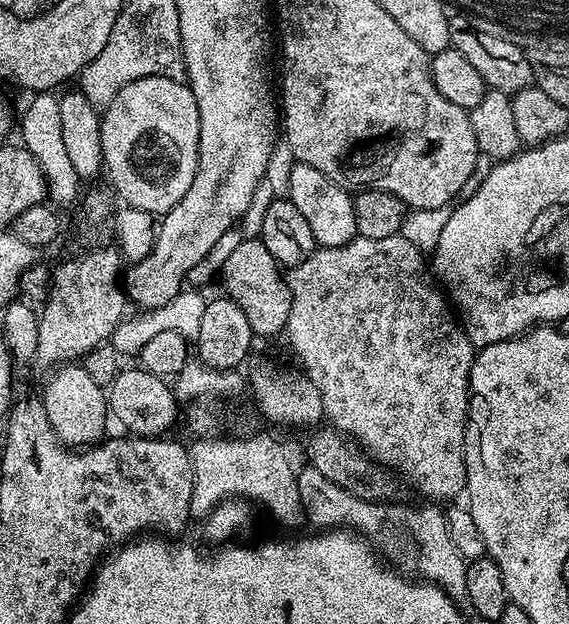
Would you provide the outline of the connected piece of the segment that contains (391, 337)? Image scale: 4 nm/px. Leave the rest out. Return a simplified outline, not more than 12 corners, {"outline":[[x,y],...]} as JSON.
{"outline":[[423,252],[293,268],[325,419],[431,501],[466,490],[476,349]]}

